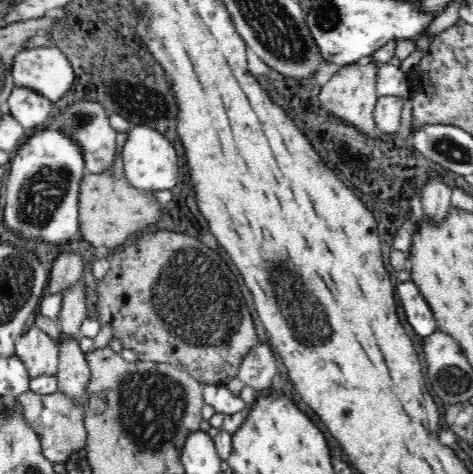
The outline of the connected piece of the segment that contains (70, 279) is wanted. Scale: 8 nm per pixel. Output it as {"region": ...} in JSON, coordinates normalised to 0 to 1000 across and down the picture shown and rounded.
{"region":[[[167,536],[127,538],[110,553],[95,618],[133,622],[137,612],[150,612],[150,603],[171,591],[173,576],[175,555]]]}

